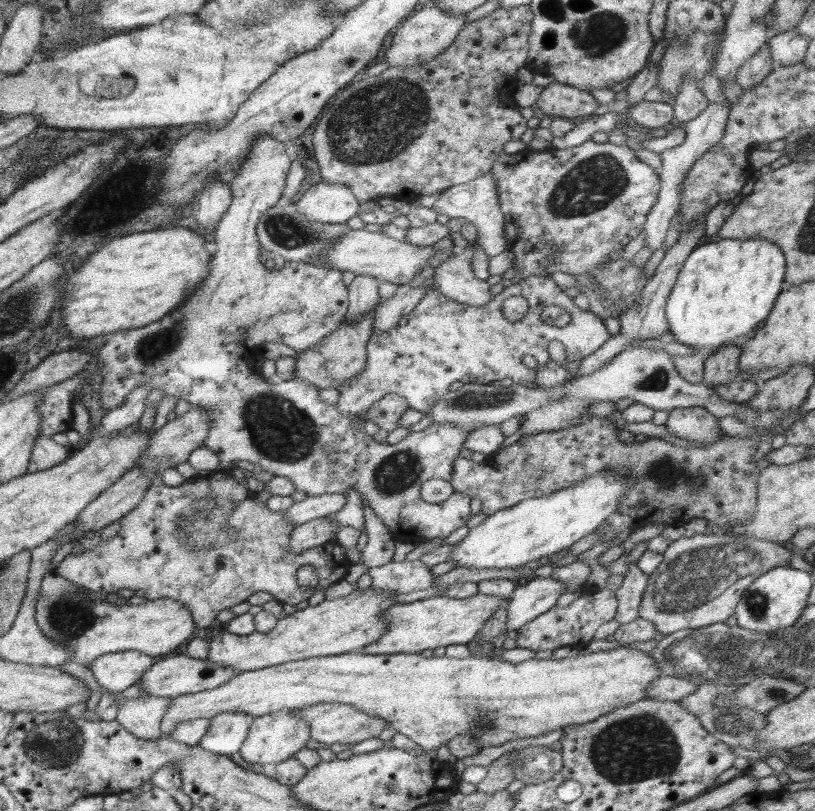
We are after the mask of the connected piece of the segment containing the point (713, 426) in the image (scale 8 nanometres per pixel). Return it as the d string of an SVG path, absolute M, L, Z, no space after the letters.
M702 407L672 409L664 425L681 443L693 446L710 445L722 436L717 419Z

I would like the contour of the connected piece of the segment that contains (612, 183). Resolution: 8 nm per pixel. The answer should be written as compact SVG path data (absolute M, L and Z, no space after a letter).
M592 139L585 141L579 146L566 149L556 150L551 146L545 151L537 151L528 146L522 152L516 154L503 152L496 159L492 174L494 174L497 184L496 196L498 196L498 204L500 204L500 210L504 216L504 236L506 236L506 249L504 249L504 252L513 257L514 265L512 268L517 271L517 279L525 279L530 276L551 277L556 272L571 276L587 275L588 272L592 272L592 268L596 268L596 264L606 262L610 255L614 253L623 252L625 246L643 232L647 216L652 206L656 204L660 190L660 179L658 178L657 170L638 160L633 149L626 145L618 146L617 144L612 144L610 141L607 143L596 143Z

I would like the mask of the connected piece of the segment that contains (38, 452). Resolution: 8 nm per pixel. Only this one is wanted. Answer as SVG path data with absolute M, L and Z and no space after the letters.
M39 434L32 449L27 472L44 471L58 466L69 457L70 453L71 449L68 446L52 441L50 435Z

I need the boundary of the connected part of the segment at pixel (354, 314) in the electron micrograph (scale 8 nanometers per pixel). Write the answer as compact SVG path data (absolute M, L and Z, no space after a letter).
M356 276L350 286L349 307L345 320L347 323L355 323L361 319L367 312L378 306L382 301L379 291L380 282L370 276Z

